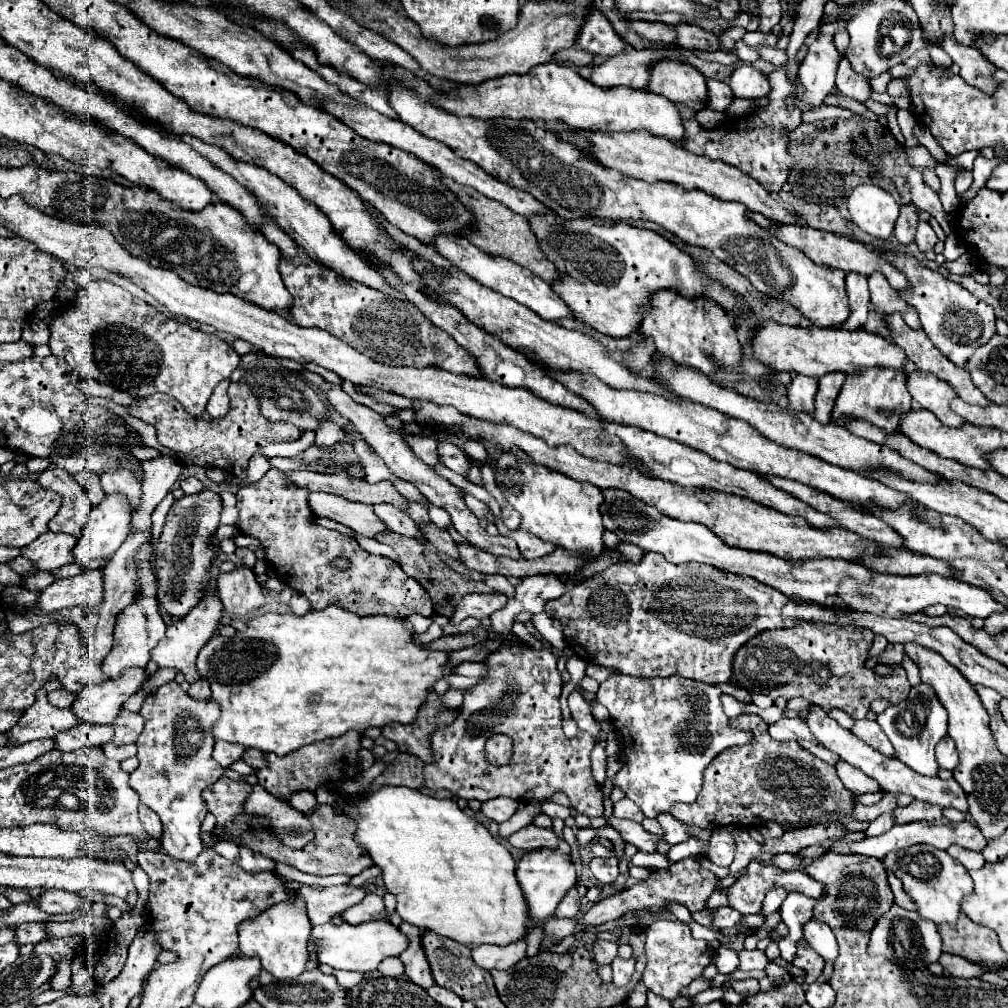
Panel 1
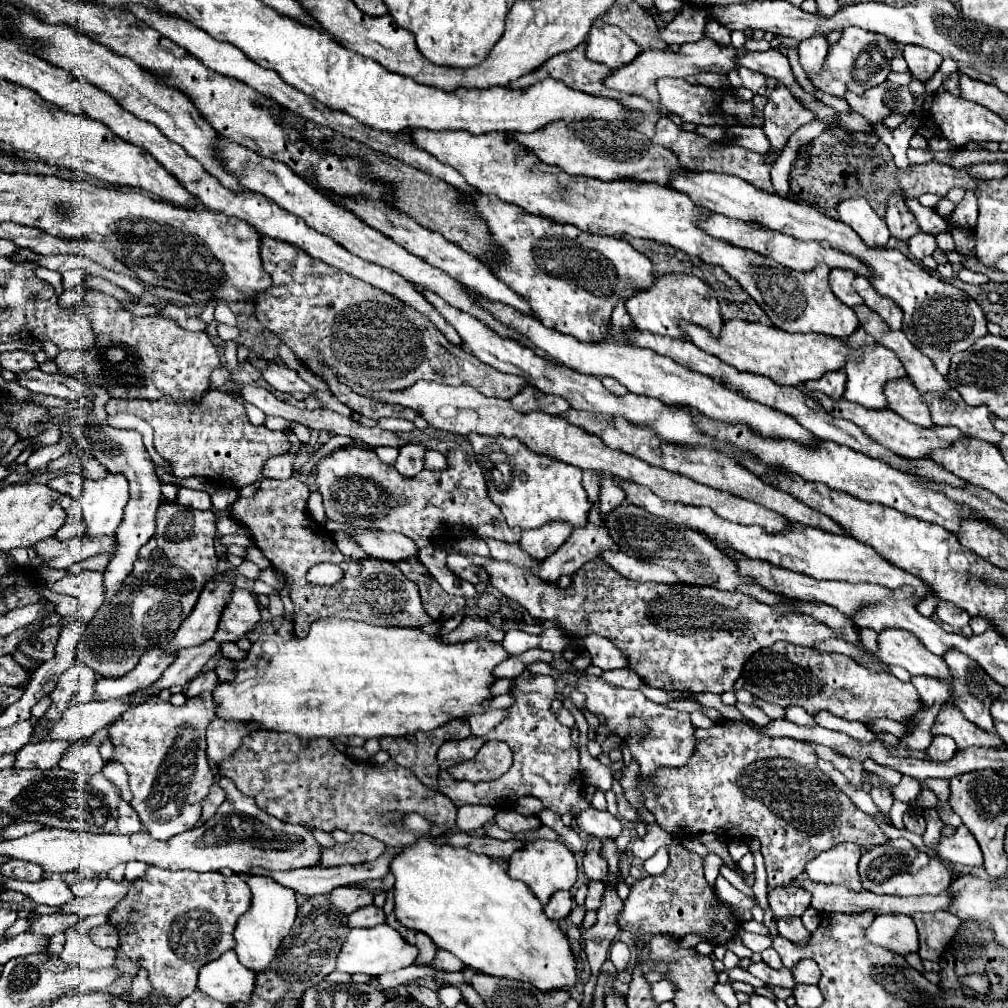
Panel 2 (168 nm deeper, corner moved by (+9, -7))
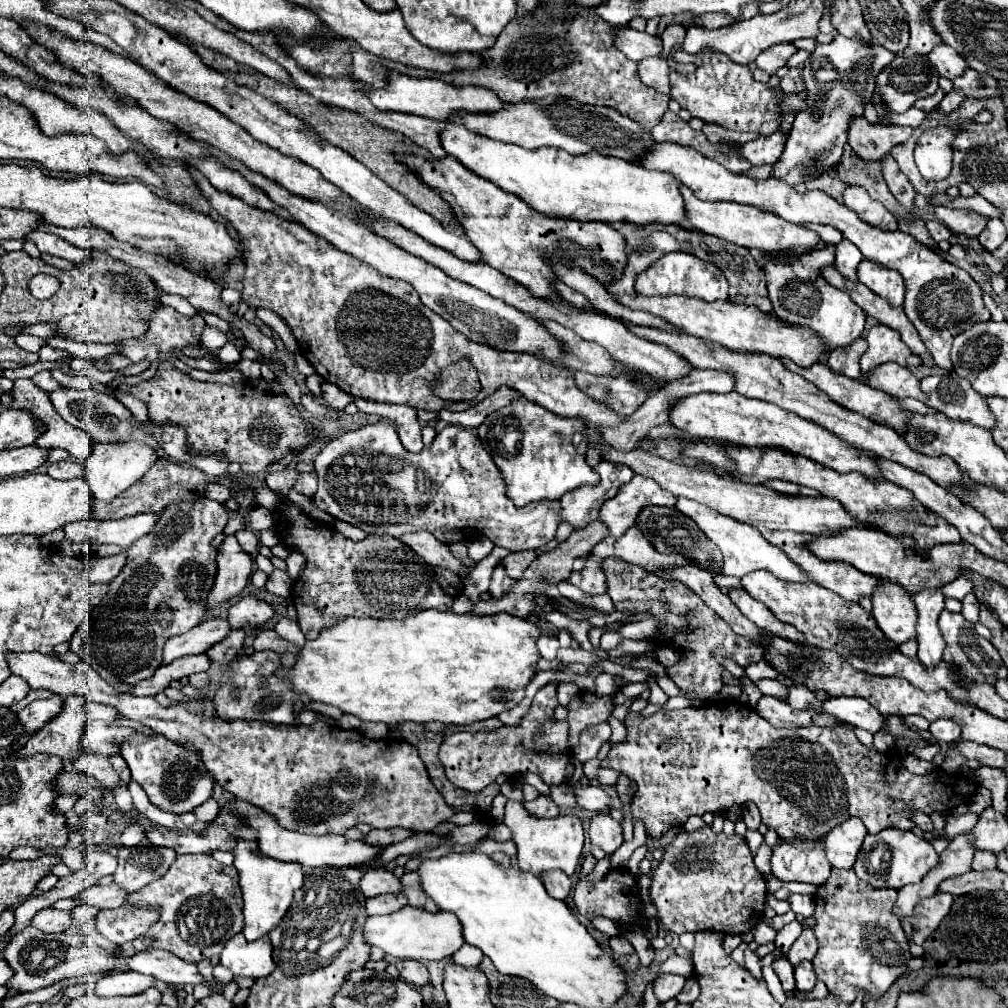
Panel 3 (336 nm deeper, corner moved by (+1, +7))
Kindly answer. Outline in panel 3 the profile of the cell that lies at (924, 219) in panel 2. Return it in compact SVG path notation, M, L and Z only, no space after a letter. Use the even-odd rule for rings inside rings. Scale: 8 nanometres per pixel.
M936 205L934 213L940 221L944 221L948 225L948 229L952 229L952 233L966 235L966 237L978 237L988 223L988 217L982 217L980 213L950 209L950 207L942 207L942 205Z

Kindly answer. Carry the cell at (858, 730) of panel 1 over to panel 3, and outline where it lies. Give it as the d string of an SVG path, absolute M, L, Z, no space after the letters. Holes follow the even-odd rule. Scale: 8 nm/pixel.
M792 685L790 691L788 691L788 701L786 701L786 703L788 703L792 709L804 709L804 705L814 703L816 709L822 711L822 709L820 709L822 701L818 701L818 699L814 697L814 693L812 693L806 685Z

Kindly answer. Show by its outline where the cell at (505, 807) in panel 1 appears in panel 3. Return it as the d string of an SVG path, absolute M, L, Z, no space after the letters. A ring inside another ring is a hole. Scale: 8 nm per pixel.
M540 795L538 799L534 799L530 803L524 803L524 807L534 817L558 817L558 813L560 813L558 805L550 797L544 797L544 795Z

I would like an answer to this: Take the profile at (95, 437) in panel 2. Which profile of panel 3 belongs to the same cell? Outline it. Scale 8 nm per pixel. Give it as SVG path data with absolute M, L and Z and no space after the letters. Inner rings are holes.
M60 387L56 391L50 391L48 397L50 397L54 409L60 413L60 417L66 423L90 433L94 443L118 443L118 439L126 439L136 431L136 427L132 425L130 411L126 411L122 405L118 405L118 401L114 401L114 397L102 393L100 389L80 391L80 389ZM74 397L82 397L82 403L76 405L76 407L74 407Z

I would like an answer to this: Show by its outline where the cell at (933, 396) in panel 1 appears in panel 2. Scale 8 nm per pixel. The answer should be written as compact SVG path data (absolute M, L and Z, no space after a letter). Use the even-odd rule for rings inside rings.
M906 377L886 383L886 399L890 399L890 409L902 415L906 421L910 419L910 423L920 427L934 427L928 405L924 403L914 383Z

